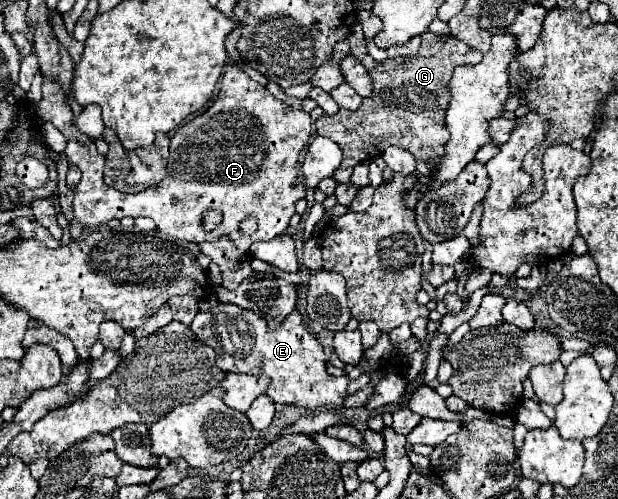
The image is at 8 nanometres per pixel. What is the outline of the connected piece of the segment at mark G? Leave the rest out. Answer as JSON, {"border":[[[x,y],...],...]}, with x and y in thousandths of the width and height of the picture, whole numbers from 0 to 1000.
{"border":[[[581,44],[561,80],[568,108],[584,120],[604,156],[604,188],[591,196],[574,224],[549,220],[542,232],[519,232],[510,244],[513,269],[542,281],[555,301],[555,329],[539,357],[545,365],[565,365],[565,353],[578,329],[617,313],[626,293],[649,293],[668,305],[675,321],[694,321],[701,313],[714,317],[714,305],[720,305],[720,285],[727,281],[727,265],[720,265],[720,216],[727,212],[723,168],[730,148],[739,132],[772,128],[782,108],[733,72],[691,64],[681,72],[684,88],[678,108],[610,124],[594,108]]]}

